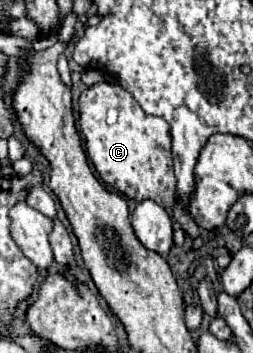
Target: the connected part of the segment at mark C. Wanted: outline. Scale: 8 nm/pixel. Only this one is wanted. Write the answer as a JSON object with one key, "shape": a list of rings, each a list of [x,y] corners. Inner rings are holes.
{"shape":[[[97,82],[79,96],[79,132],[89,160],[107,186],[135,202],[151,198],[173,216],[175,176],[169,124],[163,118],[145,114],[123,86]]]}

